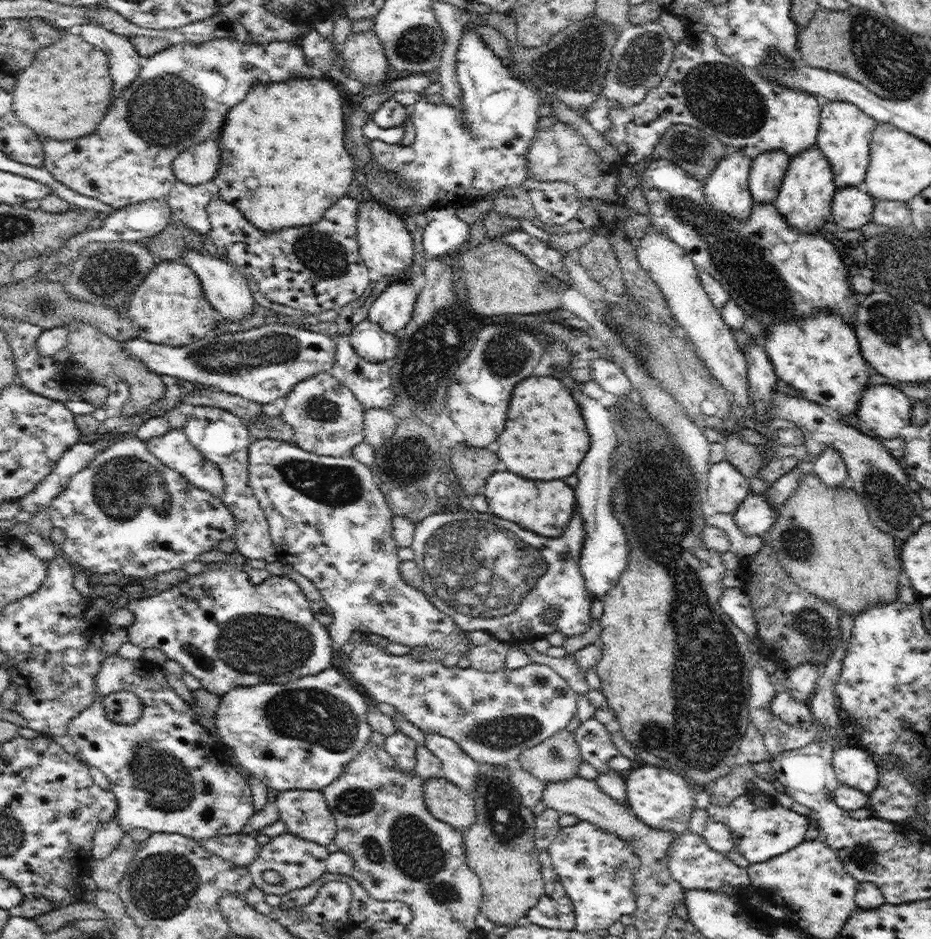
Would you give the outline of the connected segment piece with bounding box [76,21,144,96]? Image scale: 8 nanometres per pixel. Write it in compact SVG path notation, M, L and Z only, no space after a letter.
M92 21L80 26L76 32L108 57L110 74L114 78L114 96L118 96L138 76L144 59L134 49L128 37L116 34Z

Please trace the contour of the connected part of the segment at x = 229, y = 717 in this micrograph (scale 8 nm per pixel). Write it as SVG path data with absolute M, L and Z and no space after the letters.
M334 669L286 684L236 686L220 697L215 722L228 753L266 787L322 791L370 742L366 695Z

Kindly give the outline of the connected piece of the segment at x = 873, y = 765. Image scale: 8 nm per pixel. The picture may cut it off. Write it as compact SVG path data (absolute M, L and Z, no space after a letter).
M856 742L834 751L832 766L838 782L842 785L859 789L868 796L878 787L879 763Z

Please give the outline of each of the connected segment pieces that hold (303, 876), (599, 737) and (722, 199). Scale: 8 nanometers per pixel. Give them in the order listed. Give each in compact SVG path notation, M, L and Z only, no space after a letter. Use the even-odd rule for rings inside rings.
M290 832L279 834L271 839L270 843L261 847L258 858L248 865L247 870L252 877L253 884L266 894L282 896L290 890L298 890L307 887L318 880L327 871L327 859L330 853L325 846L304 838L298 838ZM268 870L277 872L283 878L283 883L269 884L264 881L262 875Z
M592 717L590 721L581 722L574 734L583 762L592 764L600 775L612 772L606 763L618 756L618 750L606 726Z
M728 147L725 158L704 182L706 202L738 220L750 218L755 203L749 189L751 164L743 150Z

